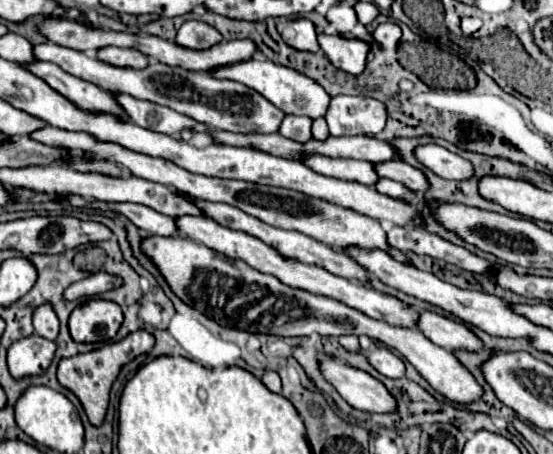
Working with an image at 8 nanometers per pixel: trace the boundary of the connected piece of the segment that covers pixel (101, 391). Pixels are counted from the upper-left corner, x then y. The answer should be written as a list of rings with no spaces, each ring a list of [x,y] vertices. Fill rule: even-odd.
[[[140,329],[140,331],[134,331],[134,333],[126,335],[122,341],[106,343],[100,349],[60,359],[60,363],[58,363],[58,381],[60,381],[60,385],[70,389],[80,399],[80,403],[82,403],[86,415],[88,415],[88,421],[94,427],[100,427],[102,421],[104,421],[106,409],[108,409],[110,387],[112,387],[114,379],[118,377],[118,371],[122,369],[122,365],[126,365],[134,357],[150,351],[152,345],[154,345],[154,337],[148,331]]]

